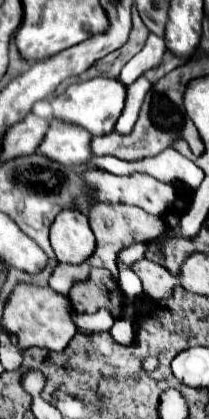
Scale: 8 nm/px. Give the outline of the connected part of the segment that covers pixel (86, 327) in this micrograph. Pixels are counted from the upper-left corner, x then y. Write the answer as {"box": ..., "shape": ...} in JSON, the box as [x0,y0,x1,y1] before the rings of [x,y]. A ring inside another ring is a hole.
{"box":[71,310,117,334],"shape":[[[71,310],[71,318],[75,318],[75,328],[81,334],[95,334],[95,332],[105,332],[113,326],[117,318],[113,318],[107,310],[99,310],[95,314],[79,314]]]}

